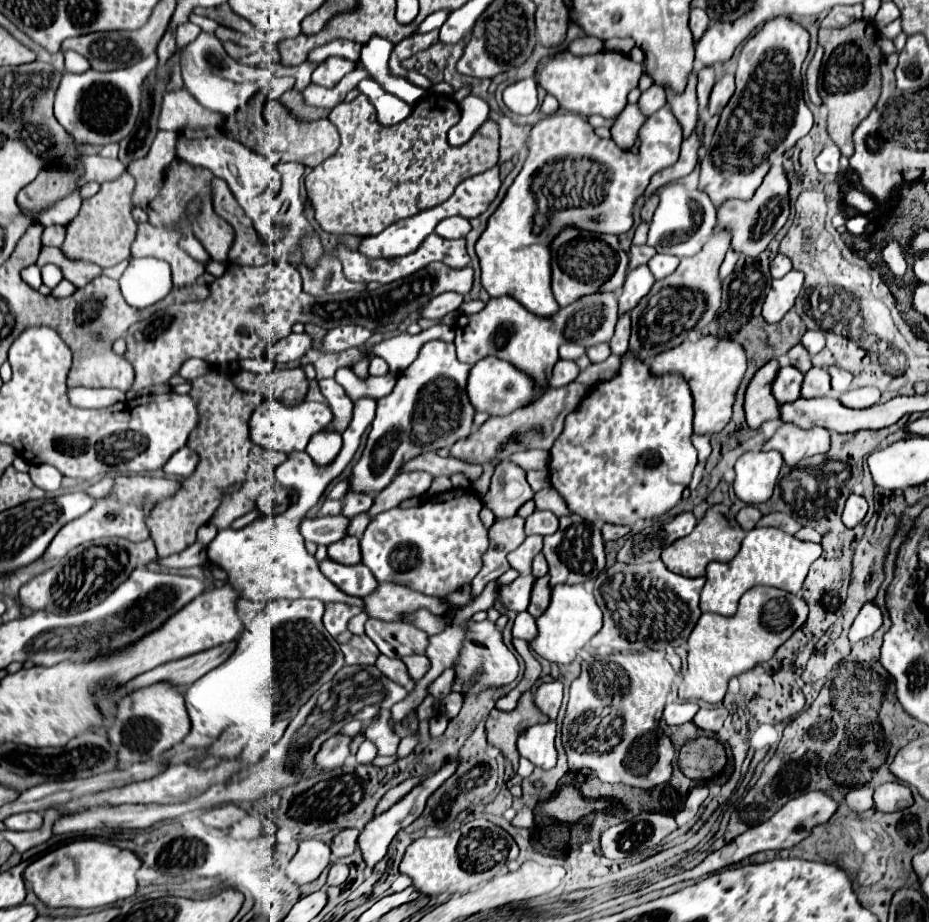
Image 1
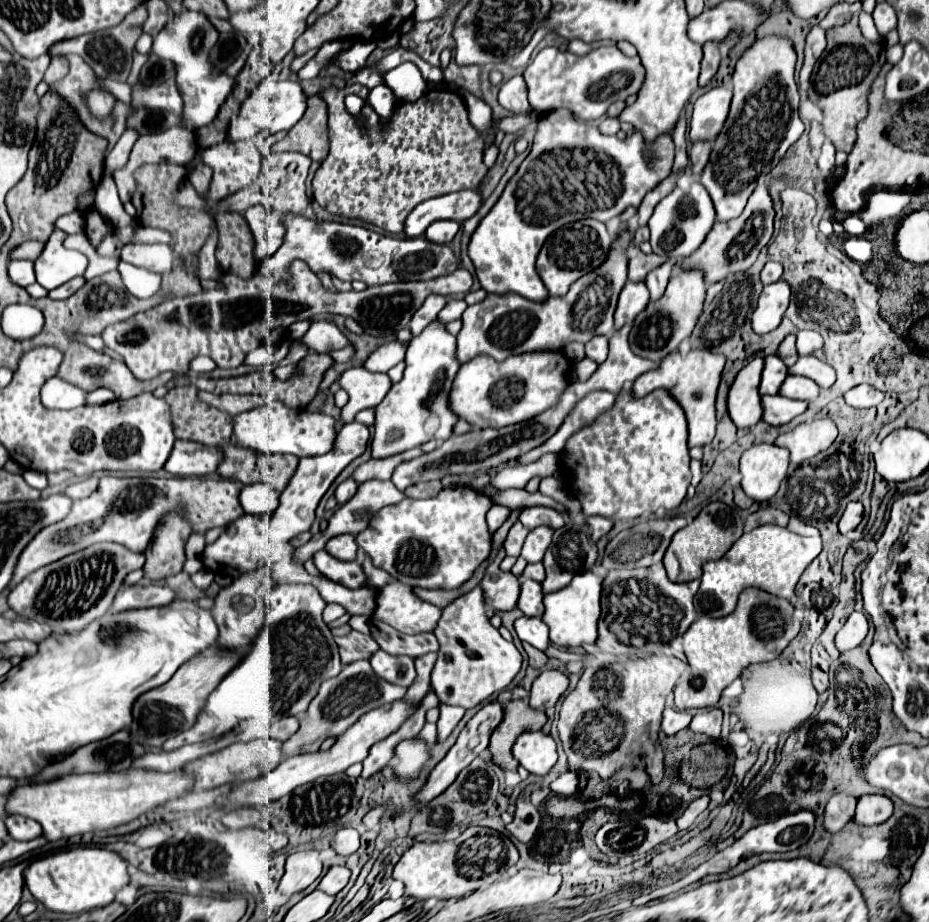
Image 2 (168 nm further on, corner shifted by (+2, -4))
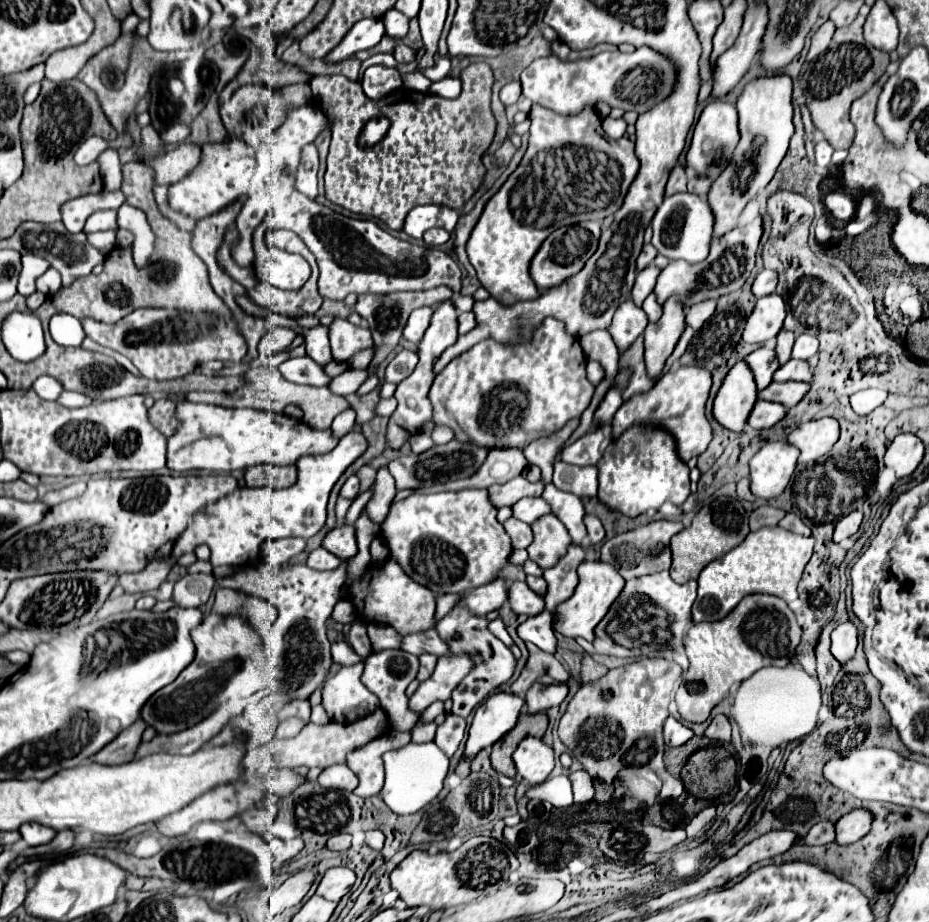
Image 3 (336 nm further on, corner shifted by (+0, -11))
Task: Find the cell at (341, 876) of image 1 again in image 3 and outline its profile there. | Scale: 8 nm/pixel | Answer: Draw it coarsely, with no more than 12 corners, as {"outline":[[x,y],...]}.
{"outline":[[346,866],[330,868],[316,894],[340,902],[356,874]]}

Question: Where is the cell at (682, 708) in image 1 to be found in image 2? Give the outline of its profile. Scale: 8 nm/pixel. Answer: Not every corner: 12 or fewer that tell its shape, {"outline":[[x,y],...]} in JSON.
{"outline":[[666,707],[662,731],[676,735],[692,721],[690,711],[676,711]]}

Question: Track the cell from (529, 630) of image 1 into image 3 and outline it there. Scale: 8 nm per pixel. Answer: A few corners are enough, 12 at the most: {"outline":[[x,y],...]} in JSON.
{"outline":[[542,612],[518,626],[524,642],[554,654],[552,612]]}

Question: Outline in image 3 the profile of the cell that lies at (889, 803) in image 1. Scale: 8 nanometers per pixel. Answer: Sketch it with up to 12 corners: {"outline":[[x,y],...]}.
{"outline":[[854,808],[836,822],[836,842],[852,844],[872,828],[874,814]]}

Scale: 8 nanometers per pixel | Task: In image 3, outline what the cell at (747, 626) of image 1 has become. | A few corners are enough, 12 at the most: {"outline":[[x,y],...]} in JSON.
{"outline":[[742,598],[694,624],[676,694],[686,722],[764,666],[786,666],[802,628],[784,600]]}

